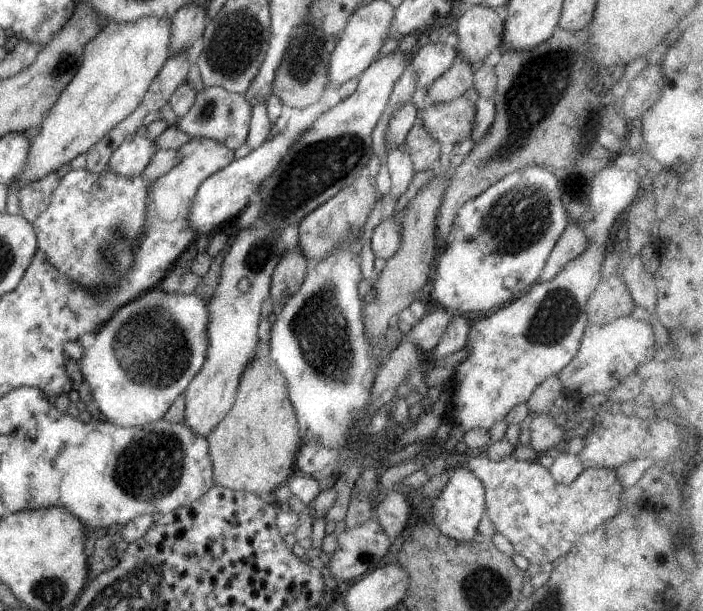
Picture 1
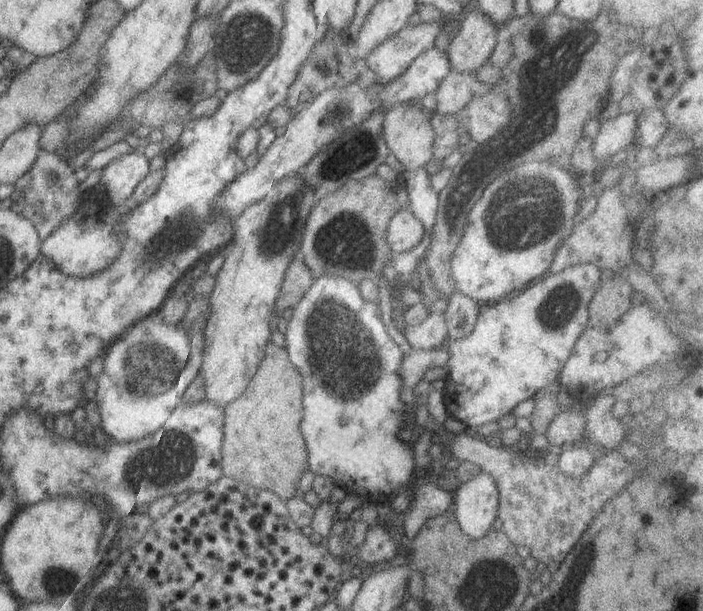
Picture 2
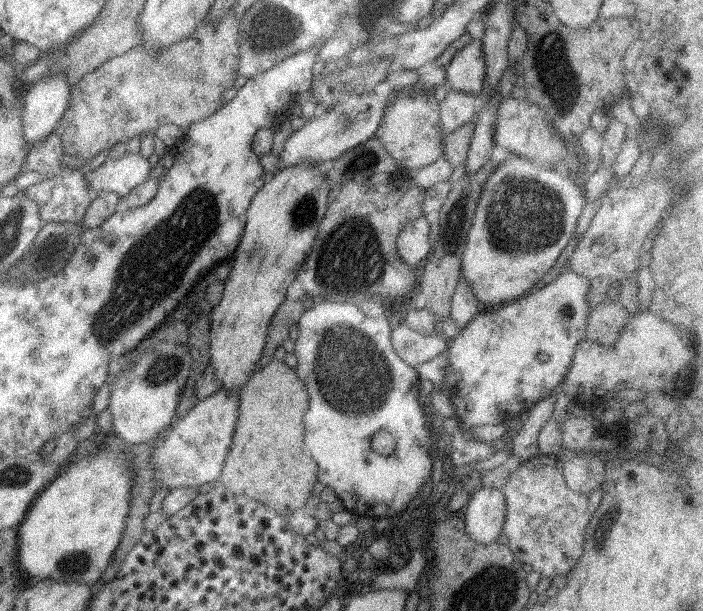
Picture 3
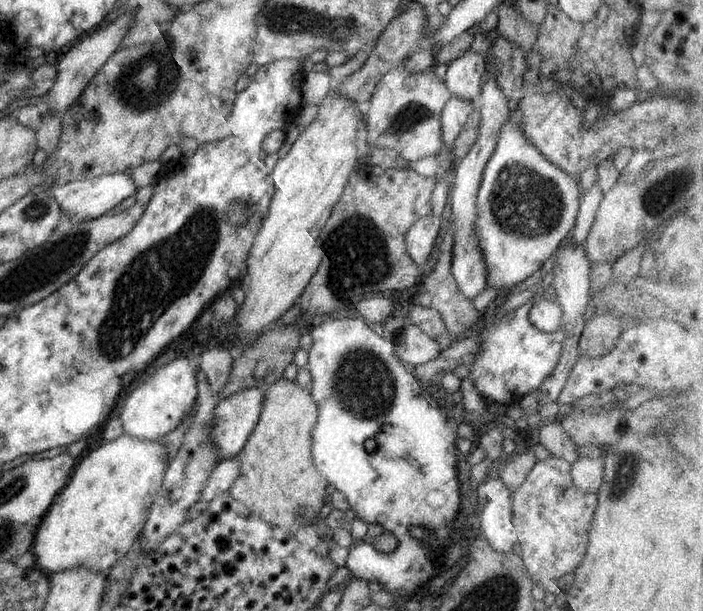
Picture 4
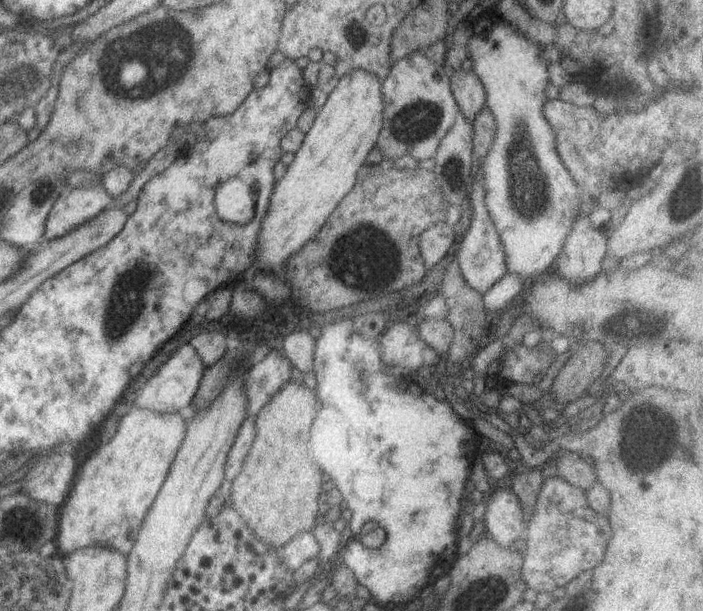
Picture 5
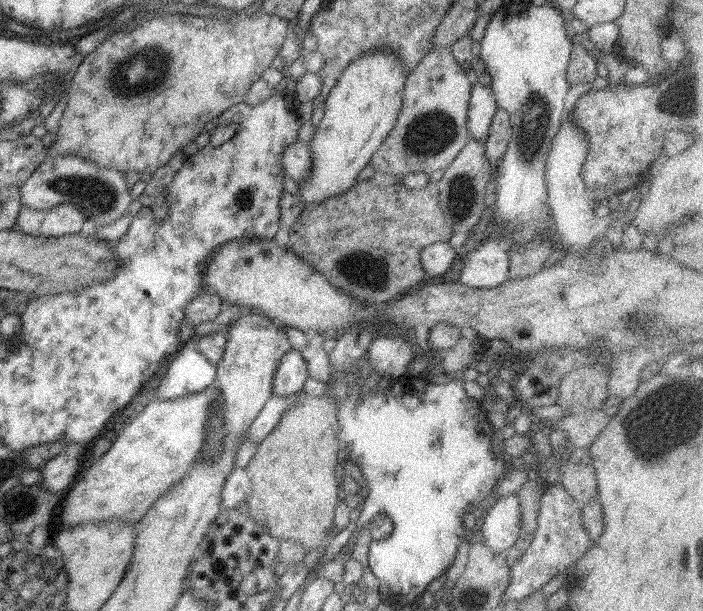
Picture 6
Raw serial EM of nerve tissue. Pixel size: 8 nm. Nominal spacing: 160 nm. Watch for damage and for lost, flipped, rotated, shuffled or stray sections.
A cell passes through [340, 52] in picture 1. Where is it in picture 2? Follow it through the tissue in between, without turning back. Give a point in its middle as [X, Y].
[391, 15]

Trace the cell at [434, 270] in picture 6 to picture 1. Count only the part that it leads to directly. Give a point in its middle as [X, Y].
[387, 238]

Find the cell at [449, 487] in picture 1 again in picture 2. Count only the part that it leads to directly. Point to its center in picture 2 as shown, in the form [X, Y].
[476, 505]

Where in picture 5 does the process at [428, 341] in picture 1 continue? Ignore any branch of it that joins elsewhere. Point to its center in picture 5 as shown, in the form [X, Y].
[402, 346]

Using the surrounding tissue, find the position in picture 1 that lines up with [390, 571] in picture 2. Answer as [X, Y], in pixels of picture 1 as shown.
[386, 578]

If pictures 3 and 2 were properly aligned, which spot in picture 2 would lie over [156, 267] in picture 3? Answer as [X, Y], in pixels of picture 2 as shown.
[152, 274]

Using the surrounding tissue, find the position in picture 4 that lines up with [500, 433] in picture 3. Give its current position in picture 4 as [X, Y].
[495, 426]

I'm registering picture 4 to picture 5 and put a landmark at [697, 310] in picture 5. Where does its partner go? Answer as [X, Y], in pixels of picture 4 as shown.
[699, 299]

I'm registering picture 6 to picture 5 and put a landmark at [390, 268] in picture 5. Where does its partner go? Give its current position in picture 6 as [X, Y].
[388, 276]

